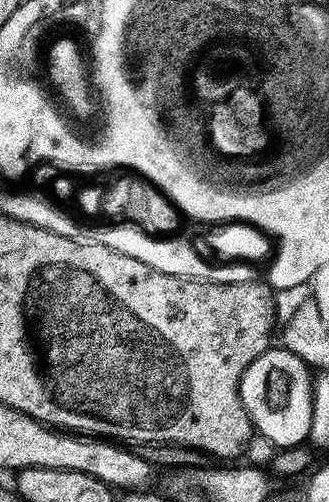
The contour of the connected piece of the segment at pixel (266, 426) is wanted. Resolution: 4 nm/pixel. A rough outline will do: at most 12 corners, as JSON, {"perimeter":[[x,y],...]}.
{"perimeter":[[270,348],[241,377],[256,433],[300,446],[312,418],[311,367]]}

